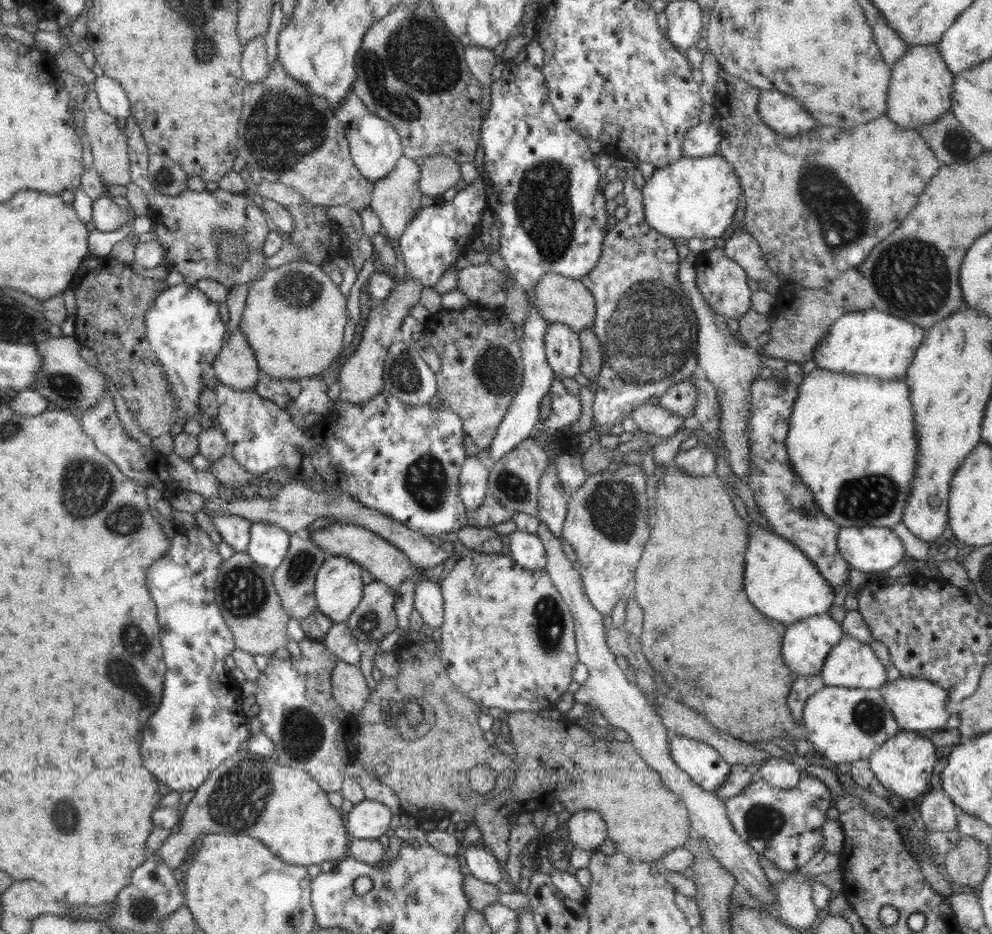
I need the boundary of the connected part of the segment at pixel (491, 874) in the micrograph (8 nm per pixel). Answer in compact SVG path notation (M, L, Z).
M468 845L464 860L470 874L488 884L496 885L502 880L499 860L487 848Z

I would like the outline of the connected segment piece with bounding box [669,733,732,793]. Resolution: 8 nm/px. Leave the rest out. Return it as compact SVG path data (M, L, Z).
M669 736L669 747L674 762L690 778L708 792L716 793L725 781L731 766L720 756L717 750L700 740L686 737Z

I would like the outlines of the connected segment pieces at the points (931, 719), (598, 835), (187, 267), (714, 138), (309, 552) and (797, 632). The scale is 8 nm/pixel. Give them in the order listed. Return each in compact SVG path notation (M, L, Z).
M900 677L894 682L888 681L880 687L879 694L892 711L892 716L900 729L928 734L945 728L950 719L951 714L946 709L950 702L946 690L921 677Z
M580 810L567 822L570 848L597 851L607 839L606 823L594 810Z
M132 115L126 119L126 125L122 131L127 138L131 182L138 185L148 198L150 227L155 232L157 242L164 250L164 257L162 257L164 266L170 270L176 268L188 284L195 284L200 279L212 279L232 289L235 286L248 284L252 280L259 279L266 269L264 263L268 257L264 253L264 244L266 244L266 238L270 234L270 229L268 229L266 213L262 210L258 198L247 193L227 192L220 188L214 191L204 190L203 192L187 189L178 196L160 193L153 188L147 178L150 152L143 139L139 124L135 118L132 118Z
M698 123L690 128L683 142L683 156L698 158L712 156L722 140L721 130L713 123Z
M291 533L289 535L289 549L282 564L272 571L273 583L276 587L282 608L288 616L298 621L310 616L317 609L315 599L315 578L321 564L328 557L328 553L322 550L314 541L303 533Z
M829 613L809 616L787 626L781 648L782 658L788 669L797 676L818 675L830 653L830 649L838 644L844 631Z

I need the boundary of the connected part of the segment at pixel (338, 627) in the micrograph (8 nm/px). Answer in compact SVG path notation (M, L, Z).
M345 622L333 623L322 639L327 651L336 659L350 665L360 664L361 652L358 649L358 640L354 638L352 629L348 628Z

